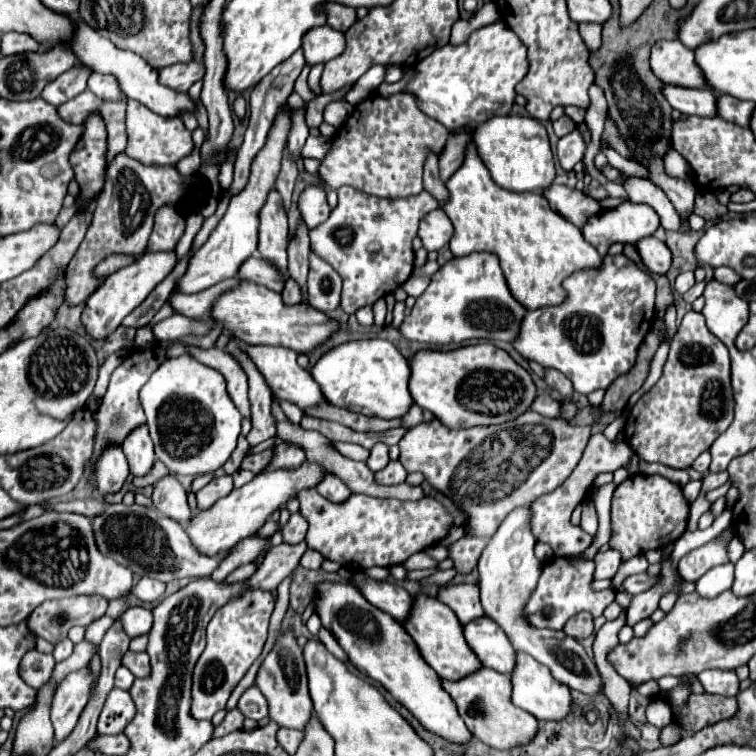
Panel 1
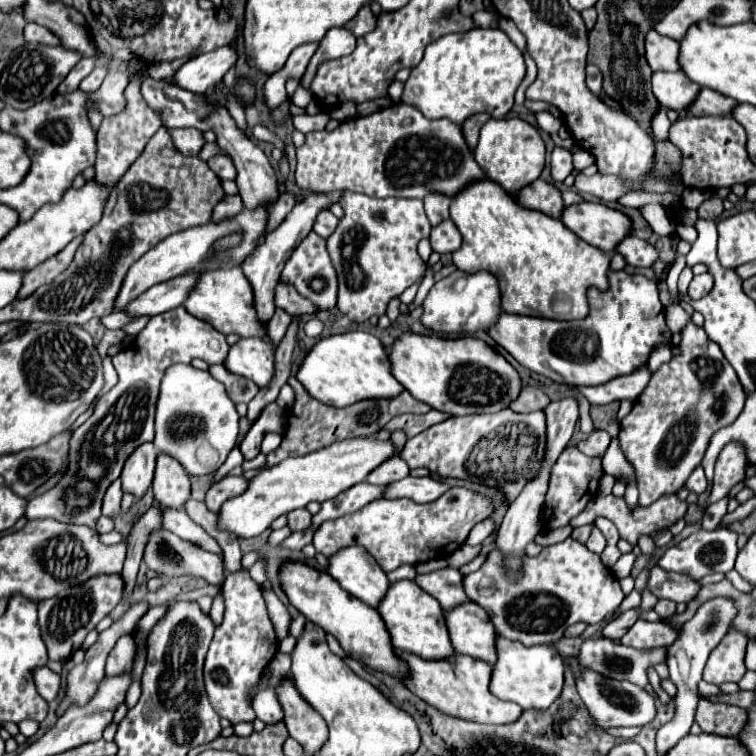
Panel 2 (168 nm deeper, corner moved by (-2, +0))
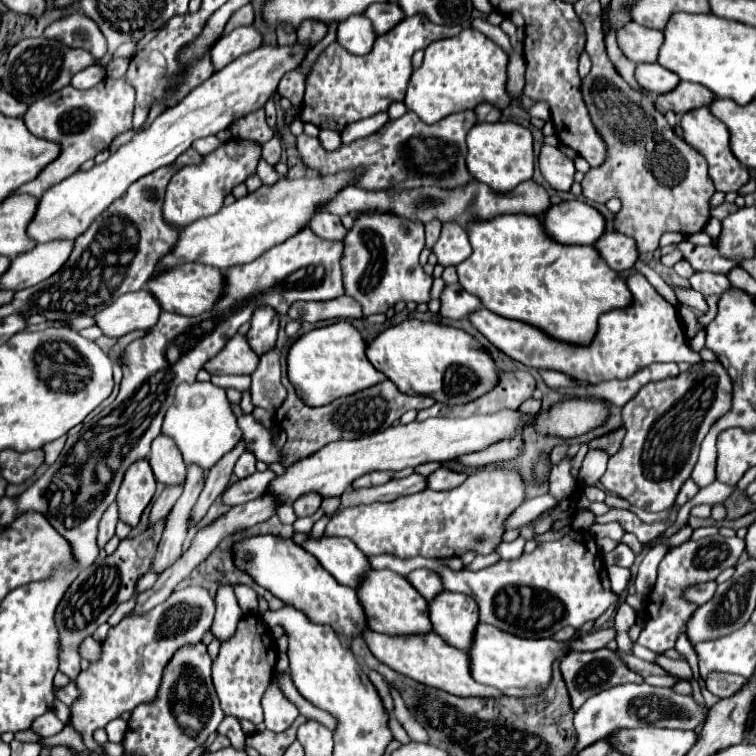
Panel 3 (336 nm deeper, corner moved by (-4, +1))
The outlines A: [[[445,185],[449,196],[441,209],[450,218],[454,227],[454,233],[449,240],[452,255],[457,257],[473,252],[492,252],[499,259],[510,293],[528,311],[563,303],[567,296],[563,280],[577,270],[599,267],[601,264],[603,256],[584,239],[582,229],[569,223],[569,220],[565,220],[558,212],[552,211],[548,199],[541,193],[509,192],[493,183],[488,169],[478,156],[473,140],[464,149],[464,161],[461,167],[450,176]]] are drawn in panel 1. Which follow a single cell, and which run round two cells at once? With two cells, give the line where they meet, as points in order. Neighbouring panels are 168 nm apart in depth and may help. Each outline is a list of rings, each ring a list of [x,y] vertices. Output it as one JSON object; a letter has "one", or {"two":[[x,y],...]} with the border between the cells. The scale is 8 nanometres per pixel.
{"A":"one"}

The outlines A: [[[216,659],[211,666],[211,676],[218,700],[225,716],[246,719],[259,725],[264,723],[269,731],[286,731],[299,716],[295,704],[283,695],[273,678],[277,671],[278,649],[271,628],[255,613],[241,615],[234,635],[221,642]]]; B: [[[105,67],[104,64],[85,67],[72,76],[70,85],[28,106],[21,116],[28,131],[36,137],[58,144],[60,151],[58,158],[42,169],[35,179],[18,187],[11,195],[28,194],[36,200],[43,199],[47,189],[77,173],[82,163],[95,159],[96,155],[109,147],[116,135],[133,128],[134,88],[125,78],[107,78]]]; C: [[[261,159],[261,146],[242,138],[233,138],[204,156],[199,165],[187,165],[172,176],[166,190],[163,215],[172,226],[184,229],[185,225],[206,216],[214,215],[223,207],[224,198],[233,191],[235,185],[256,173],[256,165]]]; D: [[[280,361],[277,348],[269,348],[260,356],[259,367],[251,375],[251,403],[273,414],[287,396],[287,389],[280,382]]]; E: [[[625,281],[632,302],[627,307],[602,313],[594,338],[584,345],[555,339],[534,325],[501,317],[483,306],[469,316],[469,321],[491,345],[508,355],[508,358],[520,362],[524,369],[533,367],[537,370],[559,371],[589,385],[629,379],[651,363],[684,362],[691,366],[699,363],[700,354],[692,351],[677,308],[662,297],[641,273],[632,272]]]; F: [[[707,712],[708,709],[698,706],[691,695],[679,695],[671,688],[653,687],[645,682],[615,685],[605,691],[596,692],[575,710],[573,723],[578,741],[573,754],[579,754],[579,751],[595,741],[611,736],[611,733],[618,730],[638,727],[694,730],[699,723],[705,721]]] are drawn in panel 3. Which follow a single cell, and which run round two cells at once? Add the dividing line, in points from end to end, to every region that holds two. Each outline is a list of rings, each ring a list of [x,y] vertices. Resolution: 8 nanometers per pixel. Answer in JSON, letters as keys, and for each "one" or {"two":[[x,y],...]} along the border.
{"A":{"two":[[272,682],[267,686],[260,698],[263,721]]},"B":{"two":[[106,78],[86,89],[75,88],[71,83]]},"C":"one","D":"one","E":"one","F":"one"}

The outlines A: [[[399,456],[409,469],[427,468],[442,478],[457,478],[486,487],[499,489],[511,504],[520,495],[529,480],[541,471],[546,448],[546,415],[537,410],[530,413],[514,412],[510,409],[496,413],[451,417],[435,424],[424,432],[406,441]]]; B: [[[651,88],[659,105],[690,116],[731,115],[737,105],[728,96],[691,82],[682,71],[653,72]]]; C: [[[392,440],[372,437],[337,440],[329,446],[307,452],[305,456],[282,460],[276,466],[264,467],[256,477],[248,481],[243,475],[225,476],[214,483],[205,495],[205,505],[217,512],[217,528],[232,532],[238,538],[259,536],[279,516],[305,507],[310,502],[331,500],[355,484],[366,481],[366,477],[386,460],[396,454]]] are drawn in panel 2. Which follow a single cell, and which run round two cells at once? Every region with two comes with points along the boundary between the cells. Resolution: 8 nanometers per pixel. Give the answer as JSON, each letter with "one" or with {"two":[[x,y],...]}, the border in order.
{"A":"one","B":{"two":[[701,88],[692,101],[684,113]]},"C":{"two":[[249,481],[247,487],[238,495],[230,497],[218,512]]}}

